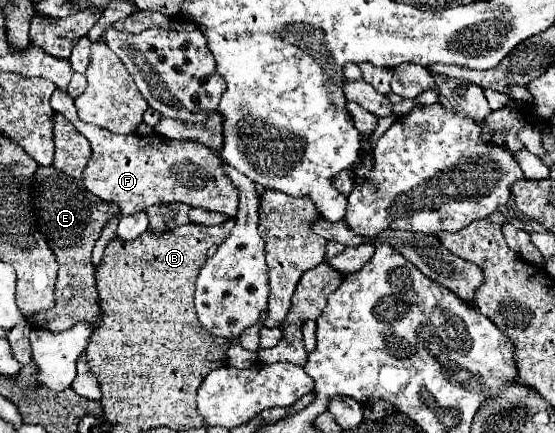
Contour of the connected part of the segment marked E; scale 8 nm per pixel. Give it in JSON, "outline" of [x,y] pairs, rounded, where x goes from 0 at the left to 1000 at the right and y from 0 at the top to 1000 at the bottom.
{"outline":[[[68,383],[58,430],[58,471],[68,508],[68,527],[83,559],[90,564],[101,600],[105,600],[105,642],[101,642],[101,697],[97,711],[83,721],[65,721],[50,744],[61,758],[79,758],[90,767],[112,767],[144,739],[173,739],[177,734],[177,670],[169,651],[169,610],[162,600],[169,559],[177,554],[191,513],[216,490],[209,471],[184,467],[166,443],[155,439],[144,411],[119,406],[105,397],[97,383]]]}

